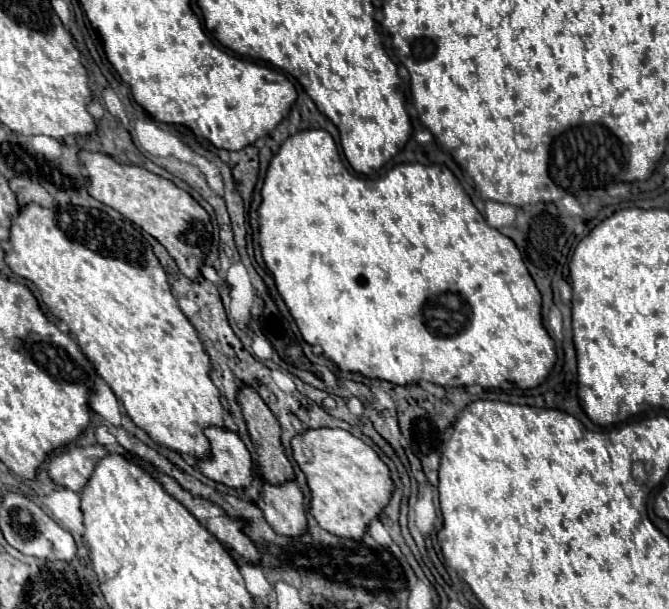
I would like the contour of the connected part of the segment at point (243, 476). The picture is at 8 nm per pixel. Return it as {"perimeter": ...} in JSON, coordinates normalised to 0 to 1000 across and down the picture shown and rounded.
{"perimeter":[[[312,701],[306,718],[315,724],[315,754],[294,757],[297,773],[348,803],[372,800],[378,790],[378,757],[363,724],[348,708],[321,701]]]}

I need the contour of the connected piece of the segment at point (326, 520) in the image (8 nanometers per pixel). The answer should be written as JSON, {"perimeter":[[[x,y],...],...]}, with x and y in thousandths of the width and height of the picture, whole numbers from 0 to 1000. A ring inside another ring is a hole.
{"perimeter":[[[462,704],[435,724],[438,750],[465,803],[465,842],[477,862],[516,885],[543,885],[552,859],[567,849],[587,816],[581,767],[540,721],[516,704]]]}

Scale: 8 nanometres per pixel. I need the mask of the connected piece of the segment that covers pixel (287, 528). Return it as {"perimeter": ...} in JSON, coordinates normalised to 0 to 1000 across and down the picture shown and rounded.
{"perimeter":[[[429,790],[417,800],[396,793],[390,836],[399,859],[417,878],[441,882],[459,872],[456,816],[441,790]]]}

